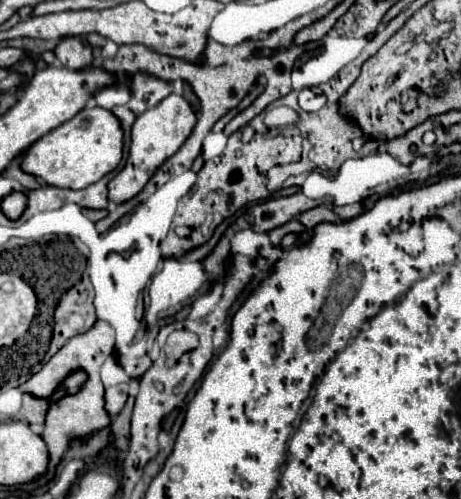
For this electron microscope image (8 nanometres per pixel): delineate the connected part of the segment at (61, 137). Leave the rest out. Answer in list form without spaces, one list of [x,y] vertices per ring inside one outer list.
[[[87,107],[71,121],[49,131],[21,153],[21,169],[39,181],[61,189],[85,189],[113,171],[121,161],[123,131],[117,117],[103,107]]]

